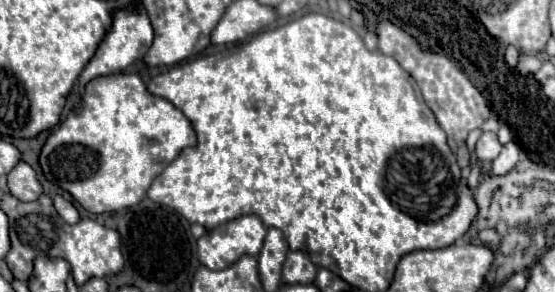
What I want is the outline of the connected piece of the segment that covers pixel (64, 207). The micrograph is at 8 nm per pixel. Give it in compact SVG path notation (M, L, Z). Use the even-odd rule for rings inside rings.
M55 195L55 209L57 209L57 213L67 221L67 223L77 223L79 221L79 213L77 213L77 209L75 209L75 205L71 203L71 201L67 201L67 199L63 199L61 195Z

